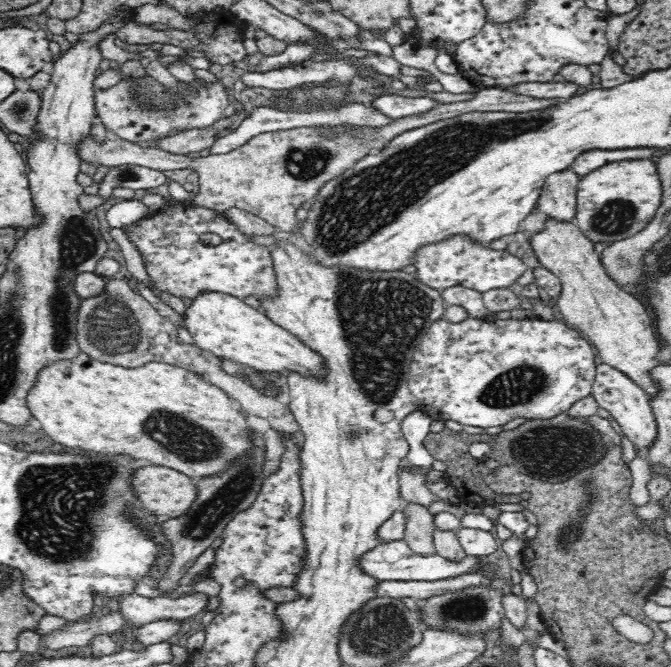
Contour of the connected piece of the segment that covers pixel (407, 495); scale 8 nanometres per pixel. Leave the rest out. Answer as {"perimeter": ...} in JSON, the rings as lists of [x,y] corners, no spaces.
{"perimeter":[[[417,467],[414,471],[410,469],[400,470],[399,474],[399,492],[401,498],[406,504],[412,503],[424,507],[429,507],[432,502],[443,502],[451,504],[448,501],[440,500],[436,495],[432,494],[425,485],[430,470]]]}

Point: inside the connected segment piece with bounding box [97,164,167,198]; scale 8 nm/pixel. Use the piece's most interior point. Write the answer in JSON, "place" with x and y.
{"place":[136,177]}

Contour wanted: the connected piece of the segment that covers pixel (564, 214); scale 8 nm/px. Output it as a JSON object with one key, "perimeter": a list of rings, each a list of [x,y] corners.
{"perimeter":[[[570,169],[550,174],[537,200],[538,212],[558,222],[572,222],[576,216],[579,182],[580,176]]]}

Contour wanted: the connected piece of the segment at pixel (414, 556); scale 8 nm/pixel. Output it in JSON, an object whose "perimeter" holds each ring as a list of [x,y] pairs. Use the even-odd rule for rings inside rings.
{"perimeter":[[[404,539],[383,542],[380,546],[368,550],[364,556],[360,556],[359,568],[369,576],[376,578],[379,582],[384,580],[402,581],[436,581],[455,578],[467,573],[474,573],[479,570],[480,560],[483,557],[466,555],[460,562],[453,562],[440,556],[437,552],[431,555],[422,555],[414,552]]]}

